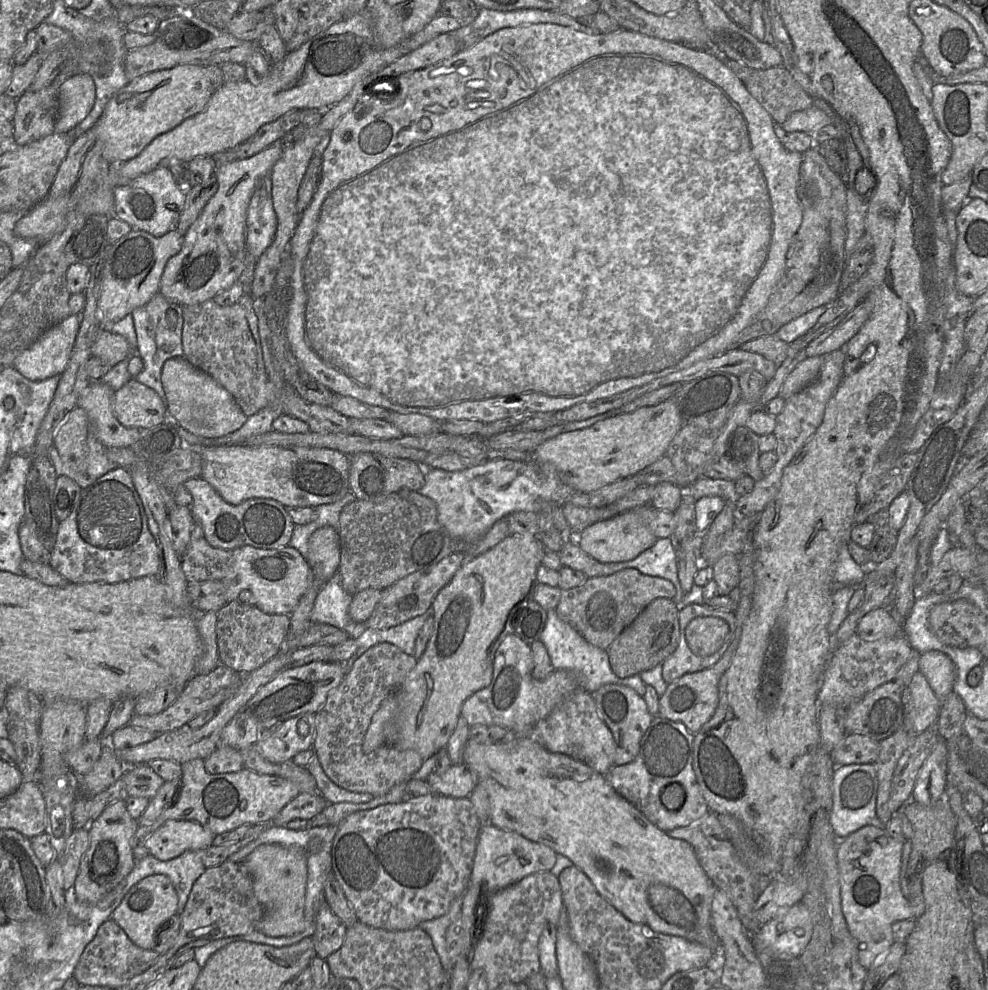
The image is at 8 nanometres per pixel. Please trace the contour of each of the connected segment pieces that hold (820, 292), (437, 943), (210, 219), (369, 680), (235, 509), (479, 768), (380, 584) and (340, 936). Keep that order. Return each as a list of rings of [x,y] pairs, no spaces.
[[[817,146],[802,153],[797,197],[802,206],[801,225],[788,251],[784,273],[765,308],[738,336],[737,345],[775,333],[791,320],[822,306],[831,305],[840,295],[845,267],[847,187],[829,166]]]
[[[463,894],[453,900],[449,910],[444,915],[432,920],[423,921],[417,926],[431,937],[445,973],[451,972],[451,961],[446,942],[446,931],[457,918],[462,900]]]
[[[276,141],[249,158],[218,164],[216,193],[188,228],[181,250],[168,260],[163,271],[159,293],[166,299],[180,306],[195,305],[213,299],[238,281],[245,268],[247,210],[251,197],[258,181],[271,174],[285,145]]]
[[[391,643],[376,644],[346,670],[341,683],[328,693],[325,704],[315,713],[316,733],[312,748],[326,775],[339,787],[377,797],[407,782],[421,768],[424,760],[412,749],[389,745],[370,753],[365,753],[362,749],[373,715],[383,700],[400,686],[416,663],[417,659]]]
[[[201,477],[188,479],[183,485],[193,498],[189,507],[191,513],[201,525],[205,540],[212,547],[224,550],[234,550],[242,546],[279,549],[289,544],[295,524],[287,508],[279,502],[268,498],[252,498],[239,505],[231,505]]]
[[[509,735],[505,740],[495,744],[481,744],[468,739],[464,748],[462,764],[475,774],[477,785],[482,786],[488,794],[491,808],[488,820],[490,824],[516,832],[533,842],[548,846],[556,853],[570,859],[575,867],[588,876],[598,893],[630,921],[646,925],[657,933],[680,936],[710,948],[714,953],[707,966],[717,973],[721,972],[724,967],[724,947],[711,925],[711,906],[718,888],[703,870],[693,847],[688,842],[671,838],[666,832],[658,829],[635,806],[620,796],[603,775],[569,756],[548,751],[534,737],[512,737]]]
[[[410,490],[376,502],[356,499],[342,509],[338,533],[341,546],[338,572],[344,590],[351,595],[370,588],[383,590],[409,574],[433,567],[454,552],[464,553],[466,559],[480,555],[510,536],[504,517],[473,544],[456,539],[438,521],[436,503]]]
[[[324,902],[316,916],[316,930],[313,934],[316,955],[326,959],[343,944],[347,926],[336,916],[327,902]]]

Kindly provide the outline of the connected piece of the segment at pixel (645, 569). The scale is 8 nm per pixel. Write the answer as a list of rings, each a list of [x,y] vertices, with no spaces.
[[[669,538],[658,539],[652,547],[632,560],[604,564],[603,576],[632,568],[644,575],[669,580],[676,589],[676,595],[672,600],[679,607],[679,610],[683,608],[681,607],[683,591],[678,578],[676,553]]]

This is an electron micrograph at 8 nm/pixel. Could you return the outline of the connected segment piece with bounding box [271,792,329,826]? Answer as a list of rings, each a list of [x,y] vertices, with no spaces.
[[[300,792],[297,797],[283,807],[271,824],[284,826],[289,821],[296,819],[309,820],[318,815],[327,804],[329,803],[319,792]]]

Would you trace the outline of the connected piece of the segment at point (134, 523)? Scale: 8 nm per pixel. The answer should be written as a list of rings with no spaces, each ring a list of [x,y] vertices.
[[[118,466],[90,485],[80,487],[69,516],[60,521],[55,545],[50,551],[49,565],[72,583],[118,583],[143,576],[160,576],[158,546],[149,530],[143,502],[129,469]]]

